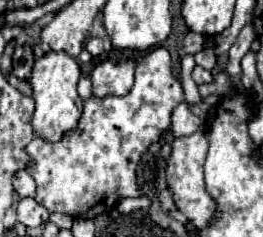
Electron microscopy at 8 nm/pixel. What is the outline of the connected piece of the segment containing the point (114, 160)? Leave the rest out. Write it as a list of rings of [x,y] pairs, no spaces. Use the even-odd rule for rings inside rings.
[[[165,48],[151,50],[135,70],[135,84],[127,96],[107,96],[107,98],[89,98],[85,102],[85,110],[79,122],[81,132],[71,132],[63,142],[45,142],[41,138],[33,138],[27,146],[27,152],[35,160],[29,174],[37,184],[35,200],[43,204],[49,212],[63,212],[75,218],[95,218],[103,210],[115,206],[121,198],[141,196],[135,186],[135,166],[143,150],[159,138],[159,132],[169,128],[173,108],[183,102],[183,88],[173,78],[171,58]]]

